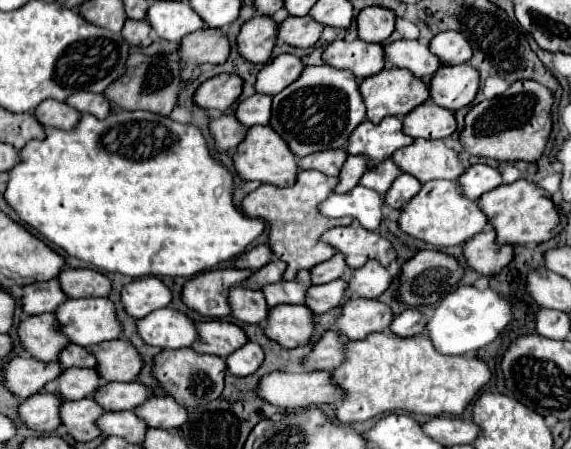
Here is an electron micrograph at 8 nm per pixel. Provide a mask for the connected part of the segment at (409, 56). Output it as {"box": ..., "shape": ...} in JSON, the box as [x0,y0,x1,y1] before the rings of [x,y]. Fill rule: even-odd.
{"box":[384,39,440,81],"shape":[[[404,39],[384,45],[384,63],[388,67],[408,69],[422,81],[430,81],[432,73],[436,73],[436,69],[440,67],[440,59],[428,53],[428,45]]]}

